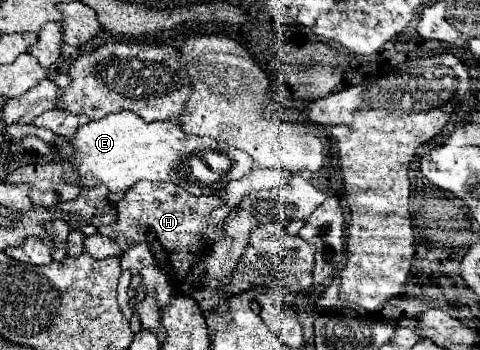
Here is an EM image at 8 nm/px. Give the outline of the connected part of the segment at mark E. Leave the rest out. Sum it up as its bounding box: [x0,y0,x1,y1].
[61,110,253,196]

